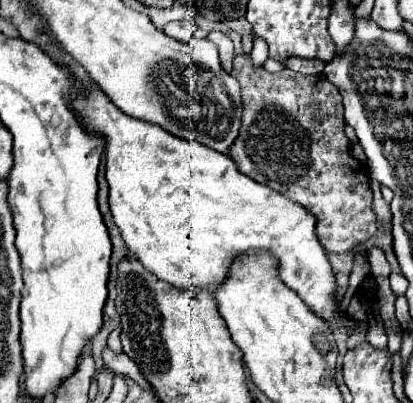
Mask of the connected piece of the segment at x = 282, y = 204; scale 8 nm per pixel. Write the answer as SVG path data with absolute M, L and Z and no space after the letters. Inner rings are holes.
M81 86L81 98L75 104L77 114L87 124L87 130L103 134L107 140L105 158L107 158L107 182L109 182L109 208L113 222L121 230L121 236L133 254L147 272L155 274L159 280L177 286L177 288L205 288L215 294L219 286L227 280L231 266L247 250L267 250L277 258L279 278L303 298L315 316L319 316L331 330L345 330L355 334L361 330L361 324L351 318L337 300L337 282L331 270L325 248L317 236L317 220L301 204L295 204L289 198L283 198L279 192L247 178L235 166L227 154L219 154L199 142L187 142L167 134L155 124L141 122L131 118L101 92Z

